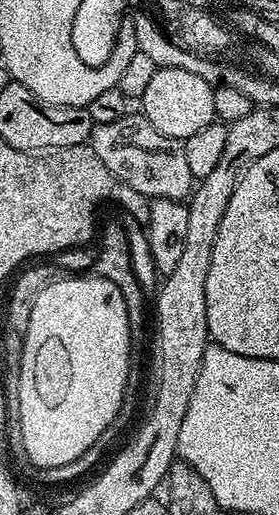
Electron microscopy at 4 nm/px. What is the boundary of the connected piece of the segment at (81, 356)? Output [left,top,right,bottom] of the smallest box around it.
[17,274,132,469]

